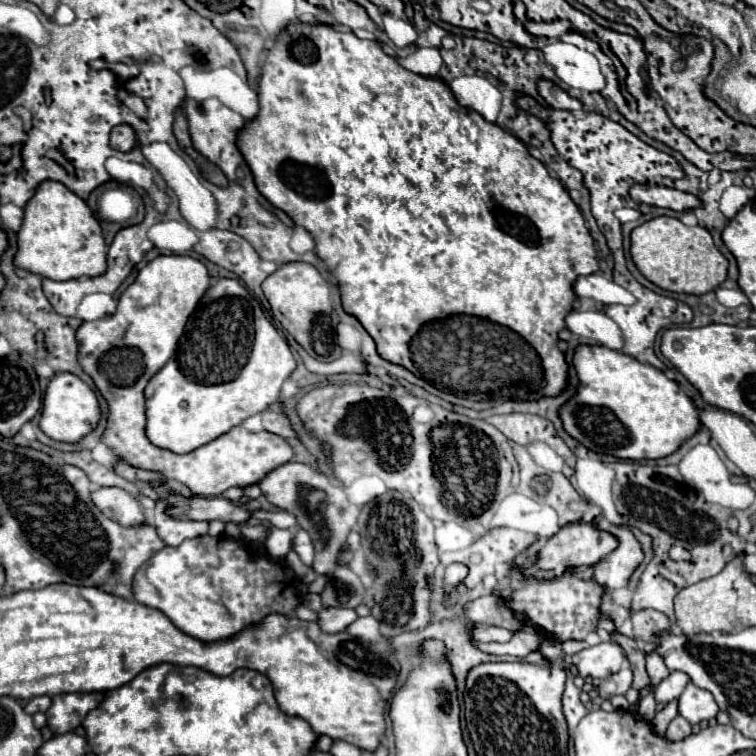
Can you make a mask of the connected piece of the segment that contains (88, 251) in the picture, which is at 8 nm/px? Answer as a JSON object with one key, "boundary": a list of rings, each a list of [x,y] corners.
{"boundary":[[[42,181],[24,205],[16,265],[54,281],[96,277],[106,271],[106,243],[92,209],[60,181]]]}

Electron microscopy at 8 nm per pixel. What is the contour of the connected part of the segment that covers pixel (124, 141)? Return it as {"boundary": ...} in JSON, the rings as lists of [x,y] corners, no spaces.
{"boundary":[[[116,125],[110,131],[110,145],[116,151],[130,151],[136,145],[136,133],[130,125]]]}

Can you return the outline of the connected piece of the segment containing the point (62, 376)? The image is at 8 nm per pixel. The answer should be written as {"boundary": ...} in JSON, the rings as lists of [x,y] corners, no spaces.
{"boundary":[[[56,373],[44,393],[44,405],[40,415],[40,429],[54,441],[76,443],[90,433],[100,419],[100,407],[96,393],[74,373]]]}

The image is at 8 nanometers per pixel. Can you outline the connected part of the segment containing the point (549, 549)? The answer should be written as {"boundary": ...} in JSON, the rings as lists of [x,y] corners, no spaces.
{"boundary":[[[572,523],[562,527],[556,535],[552,535],[544,547],[540,547],[536,551],[536,561],[522,569],[524,577],[532,577],[532,579],[552,579],[552,577],[560,577],[564,575],[568,569],[580,569],[584,565],[594,565],[598,563],[602,557],[606,557],[608,553],[612,553],[618,545],[618,539],[610,533],[598,531],[594,525],[580,525],[580,523]]]}

